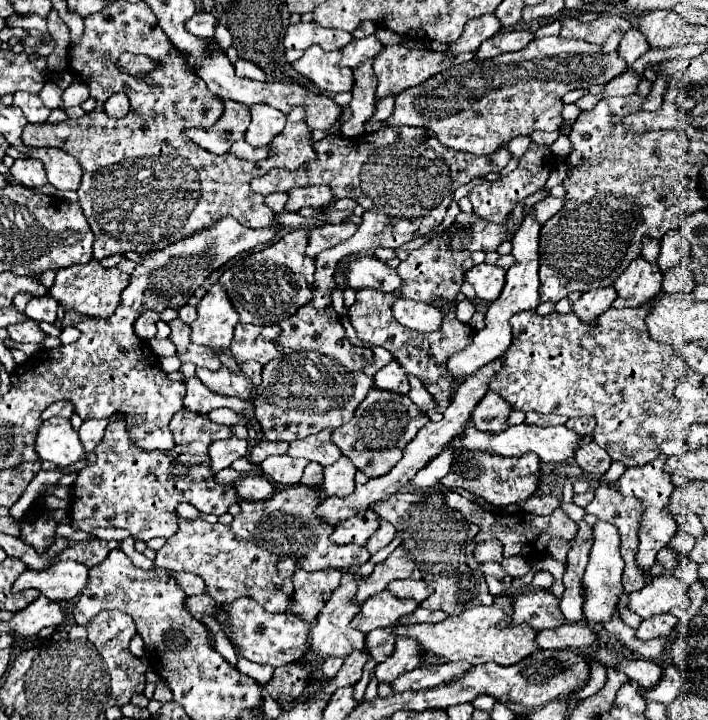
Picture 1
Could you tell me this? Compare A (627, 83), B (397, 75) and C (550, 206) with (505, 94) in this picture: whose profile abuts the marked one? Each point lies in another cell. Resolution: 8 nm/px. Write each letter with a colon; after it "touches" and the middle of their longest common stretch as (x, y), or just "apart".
A: touches (616, 75)
B: touches (433, 75)
C: apart

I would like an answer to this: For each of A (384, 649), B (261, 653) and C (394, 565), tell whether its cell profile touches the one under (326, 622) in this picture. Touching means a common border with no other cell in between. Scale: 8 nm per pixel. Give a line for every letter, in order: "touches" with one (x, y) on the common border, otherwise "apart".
A: touches (364, 642)
B: touches (308, 640)
C: touches (354, 593)

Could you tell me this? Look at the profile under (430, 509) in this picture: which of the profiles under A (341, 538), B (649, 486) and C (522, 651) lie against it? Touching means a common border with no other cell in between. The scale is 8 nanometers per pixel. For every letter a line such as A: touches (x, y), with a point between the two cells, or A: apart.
A: touches (376, 512)
B: apart
C: touches (472, 607)

